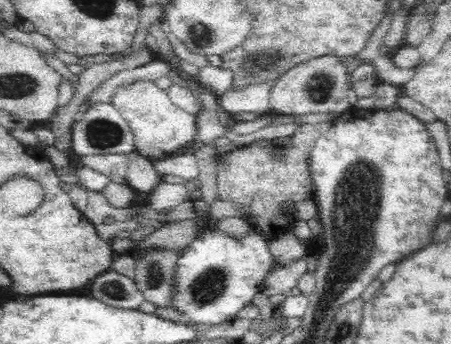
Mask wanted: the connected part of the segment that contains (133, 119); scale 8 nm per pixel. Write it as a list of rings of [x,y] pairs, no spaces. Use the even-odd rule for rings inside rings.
[[[142,80],[118,90],[113,104],[127,121],[134,136],[135,150],[150,160],[157,161],[172,156],[175,151],[186,149],[197,138],[197,116],[170,99],[167,90],[156,86],[154,81]]]

